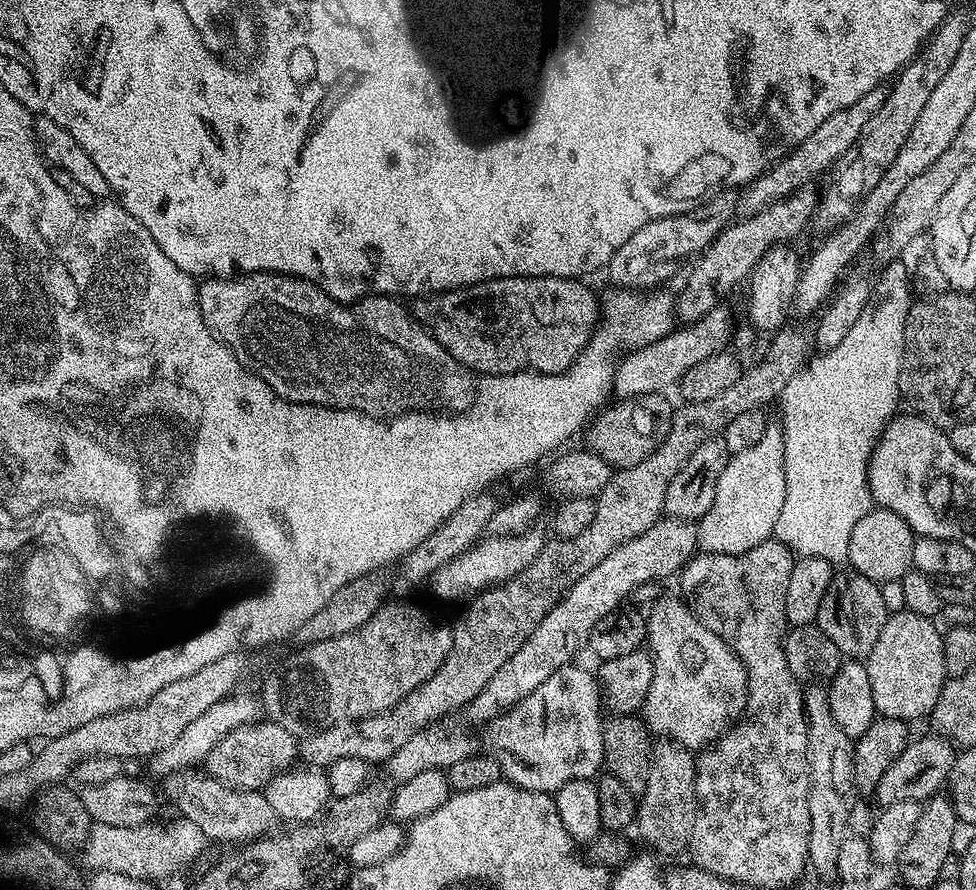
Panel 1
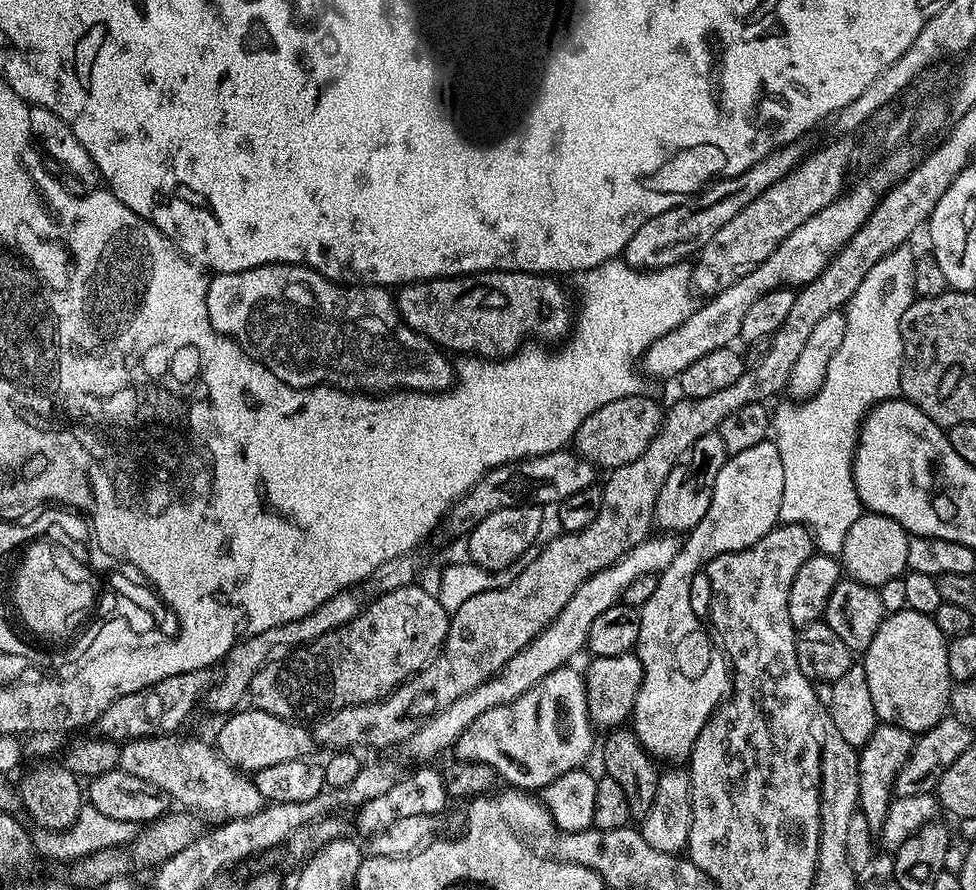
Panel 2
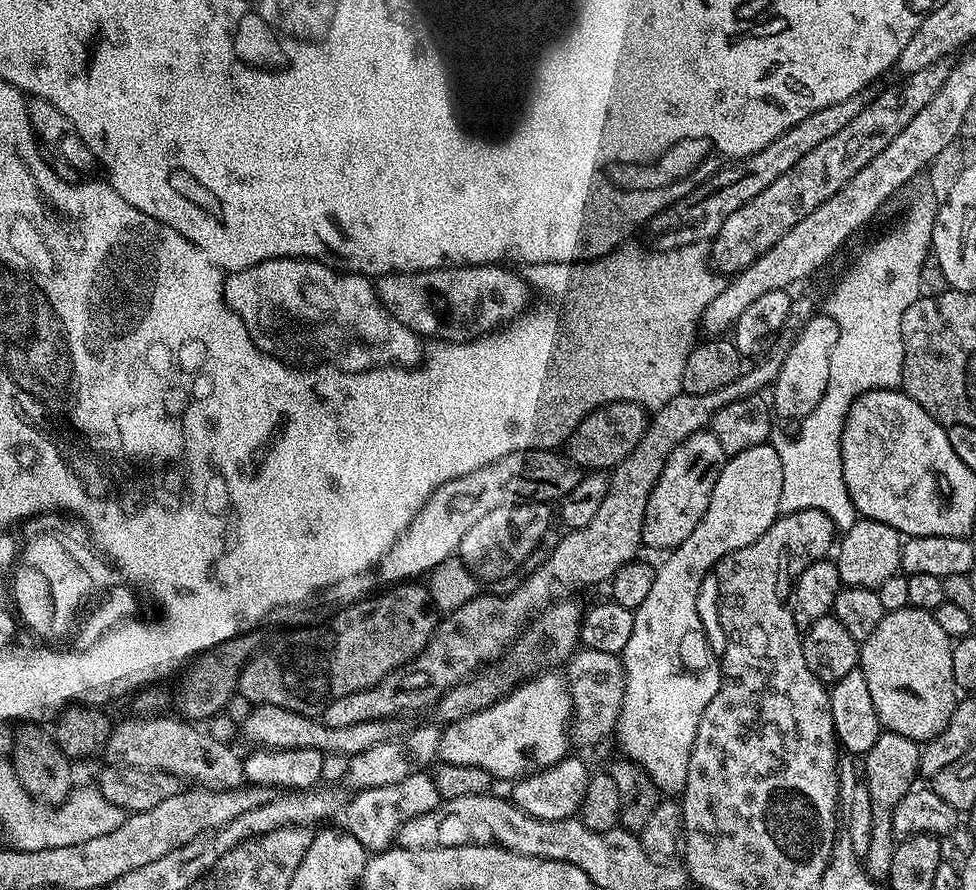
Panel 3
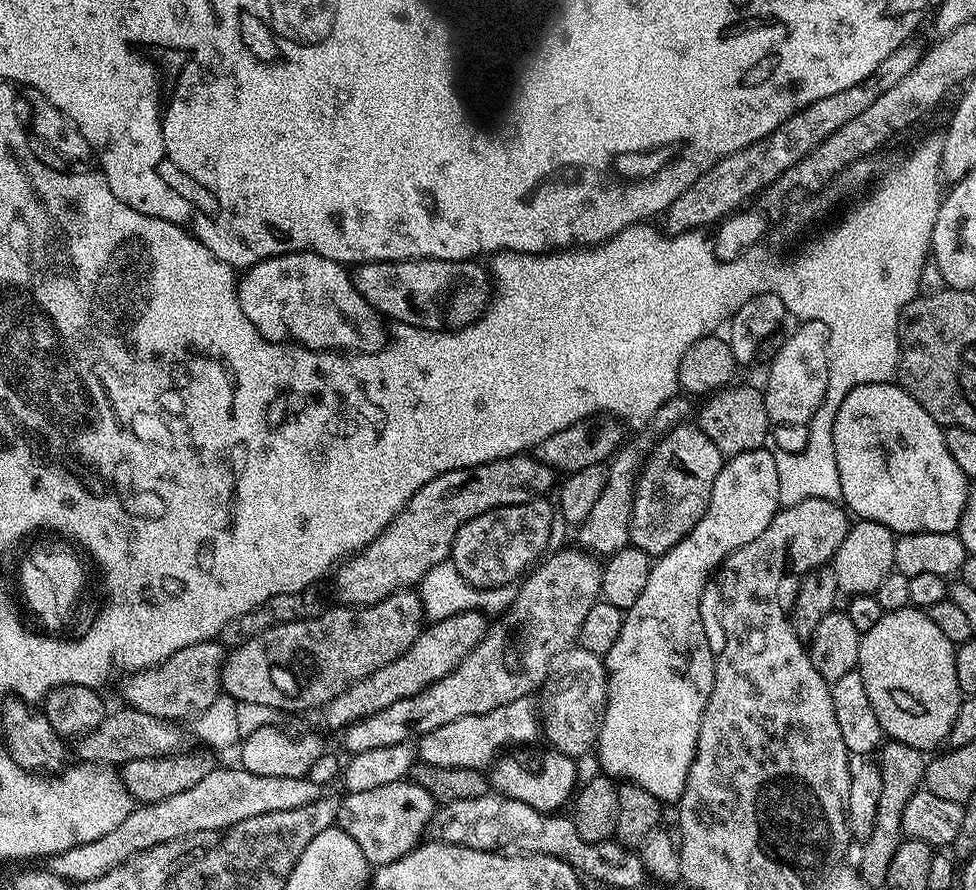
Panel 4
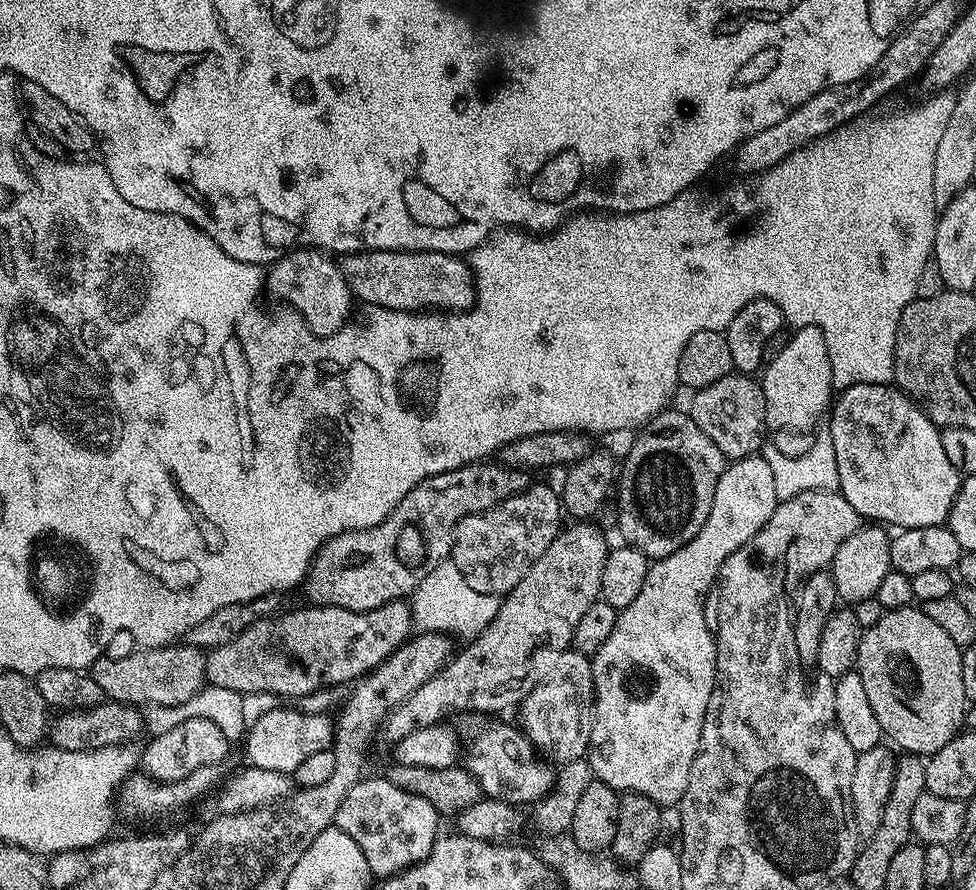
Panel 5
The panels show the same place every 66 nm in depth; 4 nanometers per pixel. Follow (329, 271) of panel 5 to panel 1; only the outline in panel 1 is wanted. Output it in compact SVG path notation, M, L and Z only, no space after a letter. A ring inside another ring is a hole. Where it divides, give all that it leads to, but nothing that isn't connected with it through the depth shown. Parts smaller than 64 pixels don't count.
M254 272L240 274L235 278L212 278L201 283L198 288L200 297L200 313L208 329L213 332L222 343L227 344L245 366L266 381L276 391L278 396L289 400L291 404L317 404L320 408L348 408L352 412L362 412L366 416L391 418L402 416L405 412L436 412L447 410L452 414L459 414L473 403L472 379L473 373L464 364L459 364L447 350L434 339L427 328L421 326L410 315L409 309L404 308L399 299L391 296L365 296L355 307L340 304L334 298L327 296L324 291L311 284L309 280L302 280L298 276L285 276L278 272Z

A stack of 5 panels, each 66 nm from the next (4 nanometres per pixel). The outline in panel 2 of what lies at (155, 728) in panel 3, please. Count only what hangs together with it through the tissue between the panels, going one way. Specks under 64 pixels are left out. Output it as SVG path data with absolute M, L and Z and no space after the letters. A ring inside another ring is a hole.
M173 734L127 741L120 748L119 771L150 782L169 801L176 803L177 800L181 809L199 814L204 820L225 822L257 816L265 807L266 801L258 790L255 779L229 766L211 743L183 740L182 737L183 735Z

